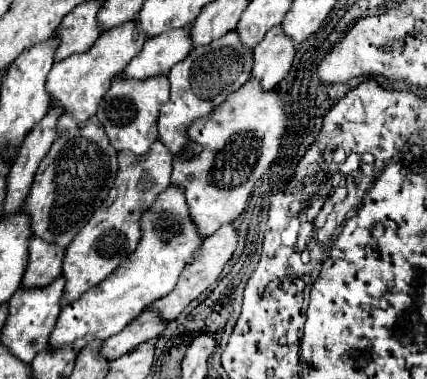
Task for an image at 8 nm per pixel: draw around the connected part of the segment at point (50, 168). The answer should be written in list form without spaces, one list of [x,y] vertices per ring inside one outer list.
[[[63,113],[59,117],[59,129],[63,129],[65,135],[53,143],[49,155],[39,163],[25,207],[31,215],[35,237],[67,247],[93,211],[101,207],[113,187],[117,175],[117,151],[111,147],[97,117],[79,123],[73,115]]]

